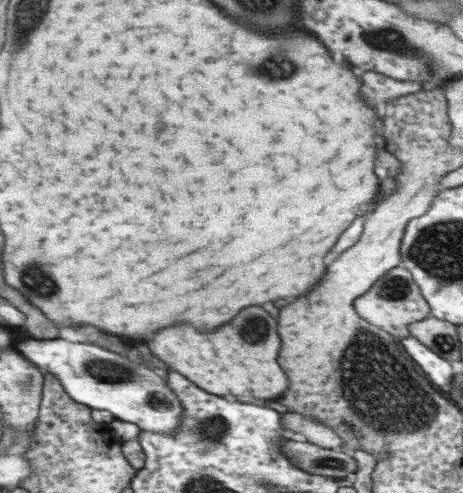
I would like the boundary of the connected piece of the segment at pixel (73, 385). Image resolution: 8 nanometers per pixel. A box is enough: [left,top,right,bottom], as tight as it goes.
[16,340,182,434]

